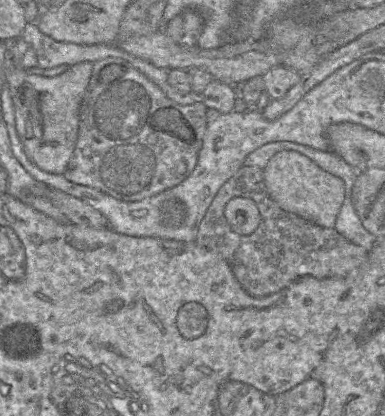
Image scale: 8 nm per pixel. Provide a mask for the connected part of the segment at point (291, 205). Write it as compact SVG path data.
M295 151L276 153L263 169L263 177L270 198L282 210L321 227L334 228L345 198L342 179L322 170L308 157Z

